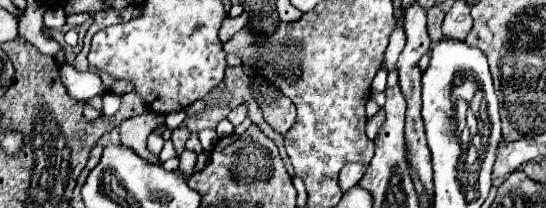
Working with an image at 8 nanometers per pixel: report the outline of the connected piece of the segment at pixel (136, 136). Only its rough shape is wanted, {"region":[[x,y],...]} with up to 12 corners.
{"region":[[147,110],[121,124],[121,142],[151,163],[147,150],[150,127],[164,124],[166,115]]}

